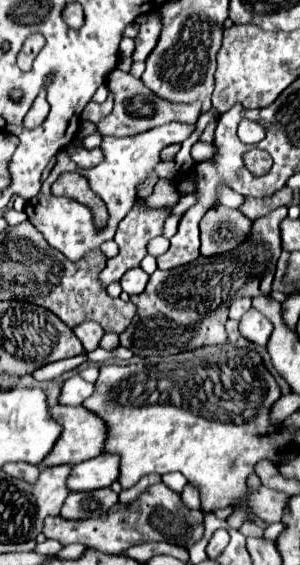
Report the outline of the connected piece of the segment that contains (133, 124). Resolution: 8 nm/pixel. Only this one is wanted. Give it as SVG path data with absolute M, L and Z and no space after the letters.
M114 70L108 76L108 88L114 94L114 110L110 116L106 116L102 122L96 124L96 130L100 134L112 134L112 136L132 136L132 134L140 134L146 132L150 128L168 124L168 122L188 122L194 124L198 120L200 114L200 104L170 104L168 100L162 100L160 96L154 96L154 92L150 92L150 88L146 88L142 84L142 80L134 78L128 72L122 70Z

